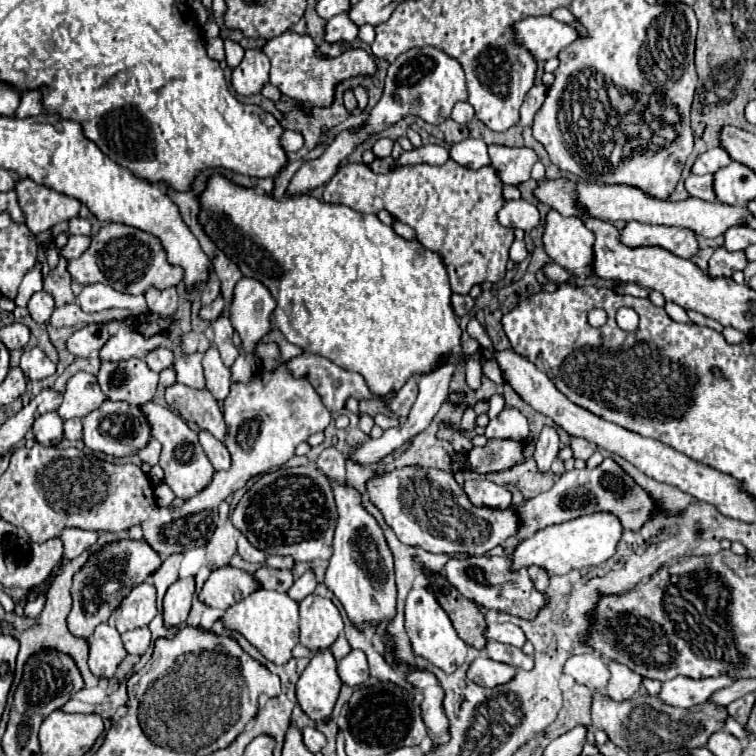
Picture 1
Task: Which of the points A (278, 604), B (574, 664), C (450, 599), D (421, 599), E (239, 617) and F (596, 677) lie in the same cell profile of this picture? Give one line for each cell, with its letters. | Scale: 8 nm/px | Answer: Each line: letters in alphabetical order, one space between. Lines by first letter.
A E
B F
C
D

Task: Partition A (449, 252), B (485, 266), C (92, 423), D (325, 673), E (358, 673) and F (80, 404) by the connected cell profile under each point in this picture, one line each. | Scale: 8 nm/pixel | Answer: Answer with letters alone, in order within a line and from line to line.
A B
C
D
E
F

